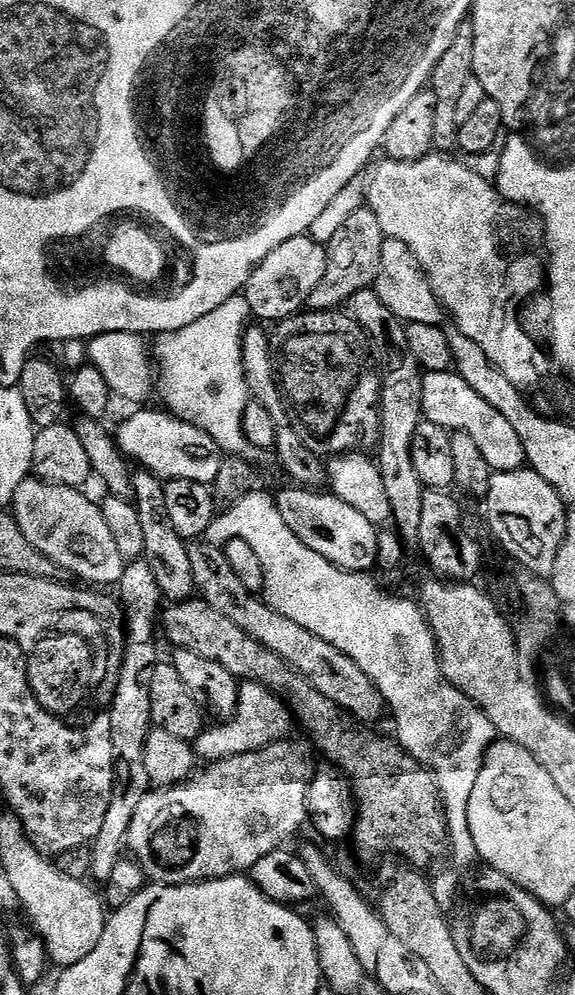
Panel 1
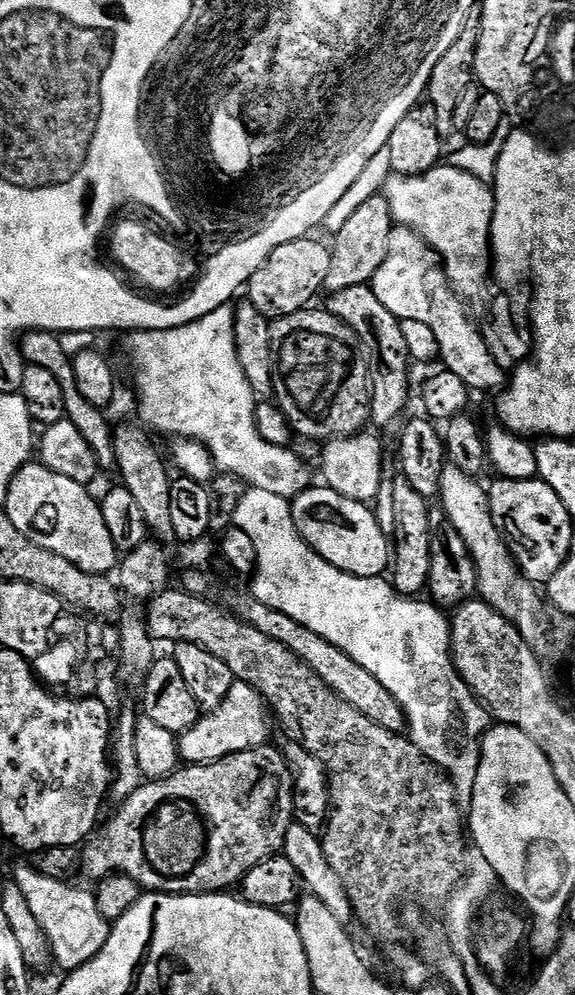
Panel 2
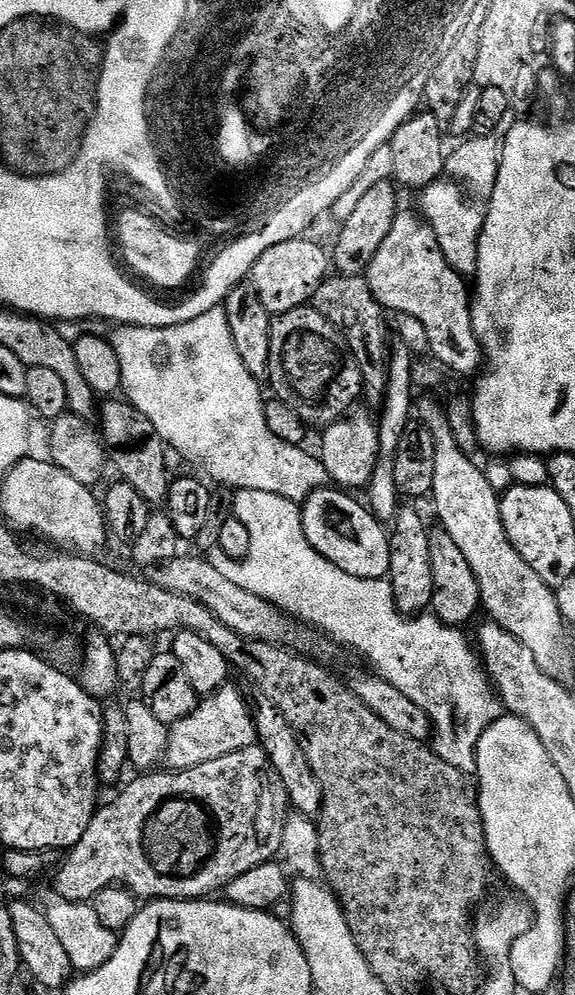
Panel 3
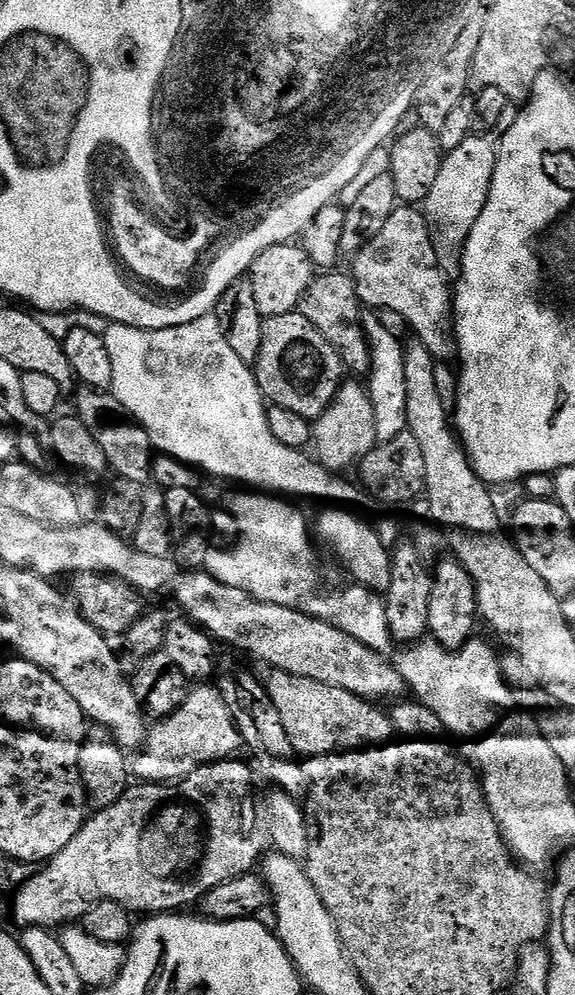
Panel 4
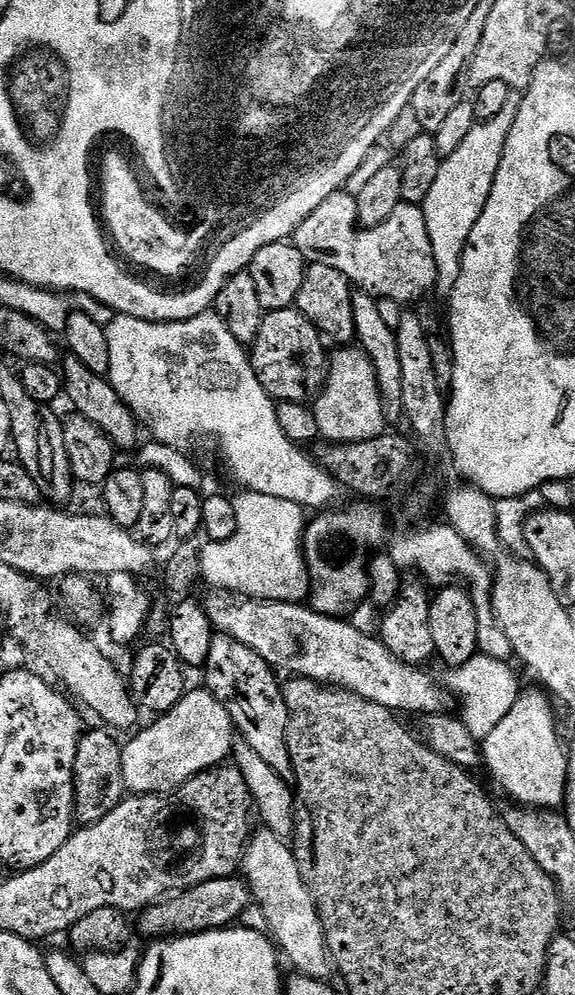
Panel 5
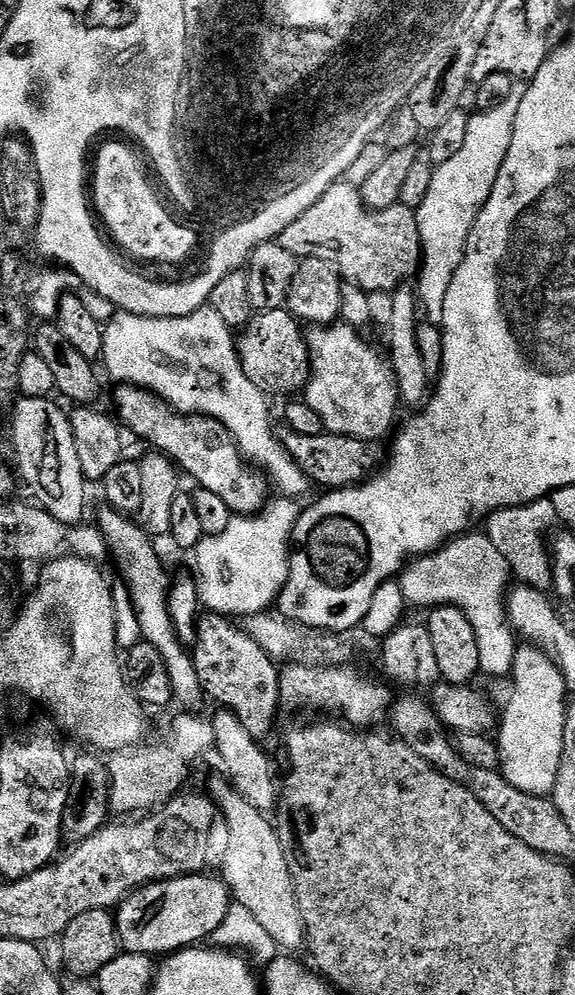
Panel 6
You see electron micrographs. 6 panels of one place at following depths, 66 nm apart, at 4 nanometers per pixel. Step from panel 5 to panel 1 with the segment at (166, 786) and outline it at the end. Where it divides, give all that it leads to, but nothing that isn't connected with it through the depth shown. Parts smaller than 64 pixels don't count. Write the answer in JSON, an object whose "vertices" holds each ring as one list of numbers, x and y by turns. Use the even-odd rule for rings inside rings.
{"vertices":[[245,680,240,684,240,697,236,712,231,720,213,723,205,727,200,737,194,741,194,751,201,761,215,762,234,758,238,754,246,754,254,750,262,750,276,740,285,739,289,735,288,727,293,727,294,720,290,708,283,699,280,700,275,691,265,684,253,680]]}

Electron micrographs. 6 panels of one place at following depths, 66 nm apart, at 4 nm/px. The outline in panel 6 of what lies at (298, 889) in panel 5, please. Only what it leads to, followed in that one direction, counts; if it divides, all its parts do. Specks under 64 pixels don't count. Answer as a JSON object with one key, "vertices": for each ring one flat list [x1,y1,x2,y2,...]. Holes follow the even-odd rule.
{"vertices":[[227,779,214,781,210,795,223,823,224,820,228,823,228,836,232,839,232,845,224,856,222,879,232,889,233,901,246,906,246,910,258,918,262,930,274,938,277,949,299,953,299,948,301,951,306,944,304,923,296,905,296,891,288,869,290,856,282,846,279,831,273,821,246,802,246,798,242,798,242,794]]}

